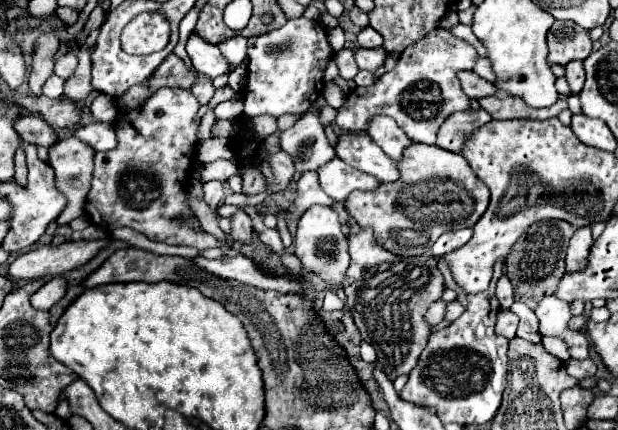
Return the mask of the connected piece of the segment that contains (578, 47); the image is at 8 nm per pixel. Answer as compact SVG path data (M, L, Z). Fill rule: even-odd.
M554 21L548 31L548 61L568 65L574 59L584 61L592 53L592 41L586 29L572 21Z

